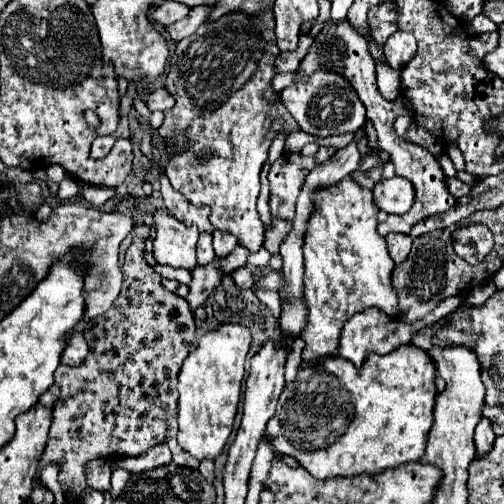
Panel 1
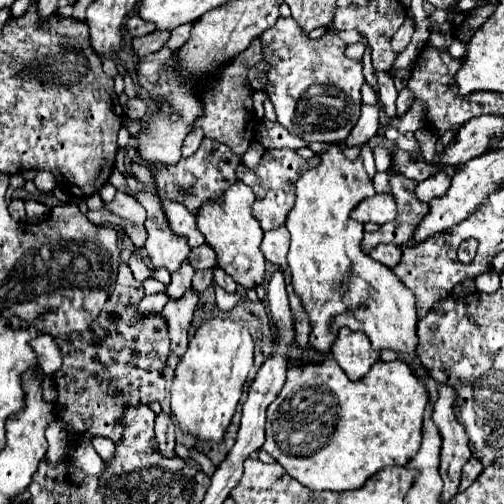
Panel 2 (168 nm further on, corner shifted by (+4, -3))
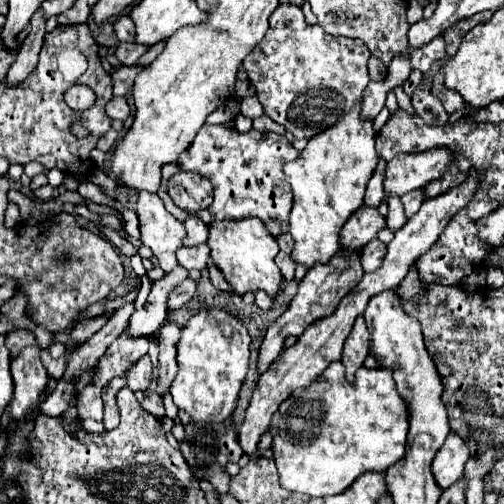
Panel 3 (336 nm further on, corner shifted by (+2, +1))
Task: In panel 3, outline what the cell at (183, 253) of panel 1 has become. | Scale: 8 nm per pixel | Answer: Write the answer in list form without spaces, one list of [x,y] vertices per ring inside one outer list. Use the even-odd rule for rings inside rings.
[[[138,192],[136,214],[140,220],[140,240],[148,246],[164,272],[170,272],[178,260],[176,250],[182,248],[182,240],[186,238],[184,224],[174,220],[170,212],[166,212],[162,200],[152,192]]]

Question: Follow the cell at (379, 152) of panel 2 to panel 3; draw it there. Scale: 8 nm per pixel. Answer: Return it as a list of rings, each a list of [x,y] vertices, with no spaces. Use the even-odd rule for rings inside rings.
[[[380,160],[378,166],[376,166],[376,170],[374,170],[374,176],[372,176],[370,182],[368,182],[368,190],[366,190],[366,198],[364,198],[364,202],[366,202],[368,206],[378,206],[378,204],[382,202],[382,198],[384,198],[382,180],[384,180],[386,164],[388,164],[386,160]]]

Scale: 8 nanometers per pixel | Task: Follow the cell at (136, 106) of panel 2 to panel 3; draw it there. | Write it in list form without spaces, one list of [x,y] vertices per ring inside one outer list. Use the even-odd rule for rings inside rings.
[[[112,98],[106,106],[106,114],[114,120],[126,120],[132,114],[132,110],[126,98]]]

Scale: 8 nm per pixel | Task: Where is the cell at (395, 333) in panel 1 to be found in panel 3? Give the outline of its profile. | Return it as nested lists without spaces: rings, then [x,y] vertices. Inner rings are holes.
[[[358,316],[350,336],[346,338],[344,352],[342,352],[342,364],[346,366],[346,378],[350,382],[354,382],[354,374],[364,366],[368,352],[370,352],[370,334],[366,330],[364,318]]]

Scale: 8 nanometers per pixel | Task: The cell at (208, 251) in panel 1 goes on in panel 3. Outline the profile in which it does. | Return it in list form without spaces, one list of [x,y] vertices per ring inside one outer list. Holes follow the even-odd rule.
[[[178,264],[172,272],[164,274],[164,278],[154,282],[144,308],[134,312],[130,318],[128,328],[130,328],[132,336],[150,336],[152,332],[156,332],[162,326],[162,322],[166,320],[166,314],[168,314],[168,296],[176,288],[176,284],[180,284],[182,280],[188,278],[188,274],[190,272],[186,268],[180,268],[180,264]]]

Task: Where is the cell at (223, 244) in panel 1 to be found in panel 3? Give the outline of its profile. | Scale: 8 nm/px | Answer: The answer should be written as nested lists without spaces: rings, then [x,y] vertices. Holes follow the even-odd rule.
[[[198,244],[192,248],[180,248],[176,252],[176,258],[188,270],[204,270],[210,264],[210,246]]]

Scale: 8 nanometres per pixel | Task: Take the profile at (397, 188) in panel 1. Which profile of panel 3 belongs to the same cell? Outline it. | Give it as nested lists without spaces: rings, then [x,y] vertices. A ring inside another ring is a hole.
[[[362,206],[344,224],[344,228],[340,232],[342,246],[348,248],[348,250],[360,250],[372,238],[376,238],[378,230],[384,228],[384,226],[386,226],[386,218],[378,212],[378,208],[374,208],[374,206]]]

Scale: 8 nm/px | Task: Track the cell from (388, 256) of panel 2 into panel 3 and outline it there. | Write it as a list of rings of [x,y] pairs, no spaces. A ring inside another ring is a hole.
[[[376,238],[370,240],[370,244],[366,244],[364,252],[362,252],[364,272],[374,272],[376,268],[380,268],[384,254],[386,254],[386,244],[380,242],[380,240],[376,240]]]

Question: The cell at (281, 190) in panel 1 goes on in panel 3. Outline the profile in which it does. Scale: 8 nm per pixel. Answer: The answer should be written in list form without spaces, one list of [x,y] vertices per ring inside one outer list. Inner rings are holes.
[[[204,124],[196,134],[192,146],[186,152],[182,152],[176,162],[162,166],[162,184],[156,194],[162,198],[166,210],[174,218],[184,222],[188,216],[192,216],[192,212],[184,212],[168,198],[166,184],[168,178],[178,170],[198,172],[210,180],[214,188],[214,202],[210,204],[210,208],[196,212],[194,216],[204,220],[204,224],[210,224],[214,220],[240,220],[240,218],[256,216],[266,224],[272,236],[278,236],[288,232],[288,214],[294,198],[282,168],[286,162],[296,160],[298,156],[300,152],[280,134],[272,134],[272,132],[262,134],[258,130],[238,134],[236,130],[228,130],[224,126]]]

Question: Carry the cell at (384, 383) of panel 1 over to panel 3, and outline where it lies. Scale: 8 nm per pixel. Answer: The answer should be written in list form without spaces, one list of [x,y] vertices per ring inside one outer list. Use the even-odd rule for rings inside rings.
[[[340,362],[330,364],[320,378],[282,402],[270,424],[272,452],[286,490],[308,496],[344,492],[364,472],[384,472],[406,450],[406,400],[398,396],[392,368],[360,368],[354,382],[346,380]]]

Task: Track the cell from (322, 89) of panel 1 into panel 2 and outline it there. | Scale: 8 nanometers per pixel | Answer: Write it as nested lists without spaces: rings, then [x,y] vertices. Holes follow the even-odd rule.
[[[278,18],[278,22],[260,36],[264,62],[268,64],[268,82],[266,92],[274,106],[276,120],[290,134],[306,142],[344,142],[360,116],[362,104],[362,62],[348,58],[344,40],[326,32],[322,38],[312,40],[296,24],[294,18]],[[312,86],[324,86],[326,94],[308,96]],[[306,100],[306,102],[302,102]]]

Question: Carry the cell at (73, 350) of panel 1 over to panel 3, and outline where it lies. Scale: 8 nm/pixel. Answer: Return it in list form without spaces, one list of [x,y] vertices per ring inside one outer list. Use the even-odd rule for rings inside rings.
[[[12,330],[8,334],[8,348],[12,352],[12,356],[16,356],[18,350],[26,348],[26,346],[36,346],[36,338],[34,334],[30,334],[30,330]]]

